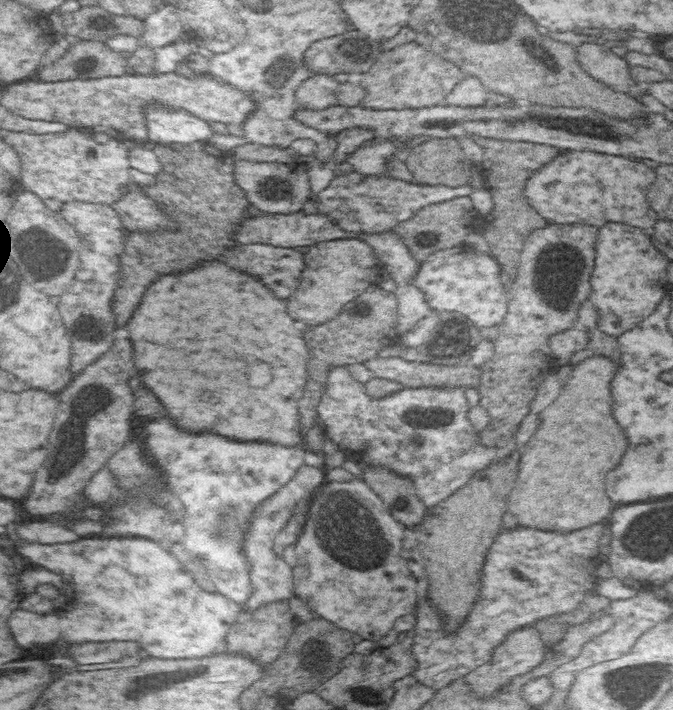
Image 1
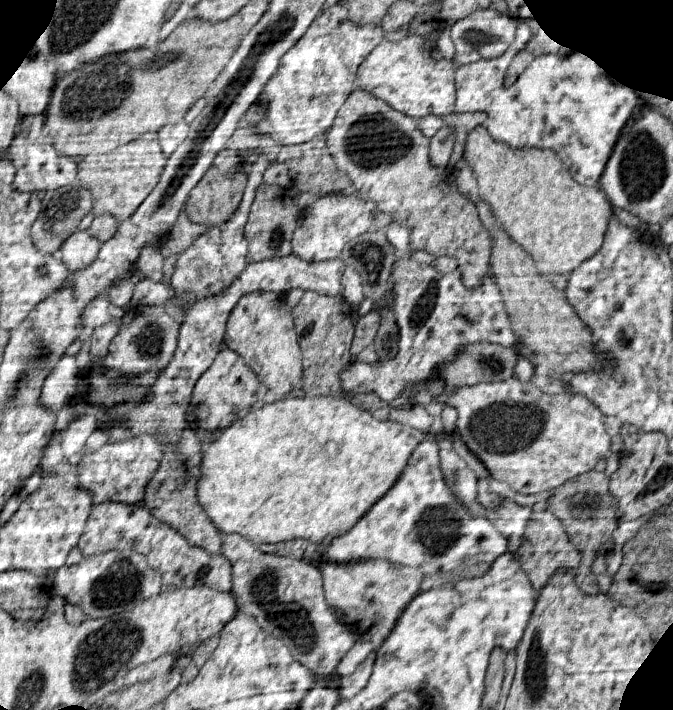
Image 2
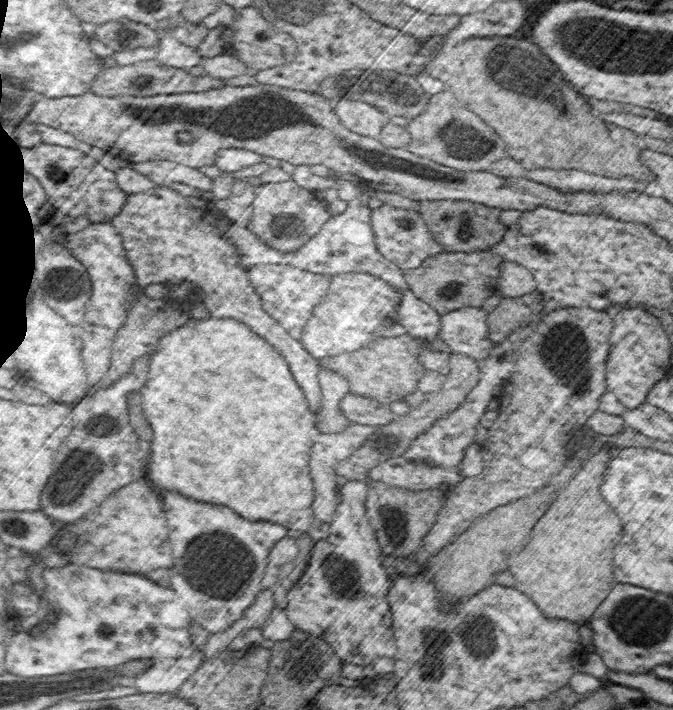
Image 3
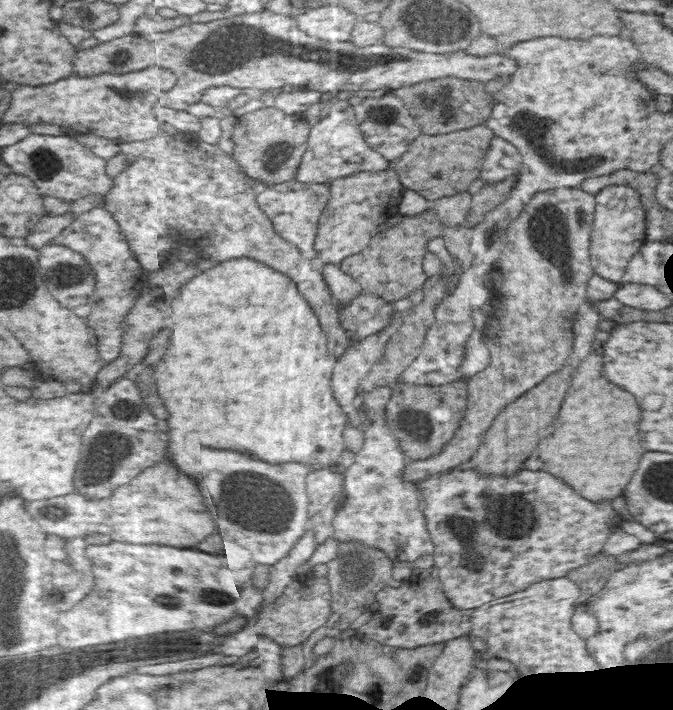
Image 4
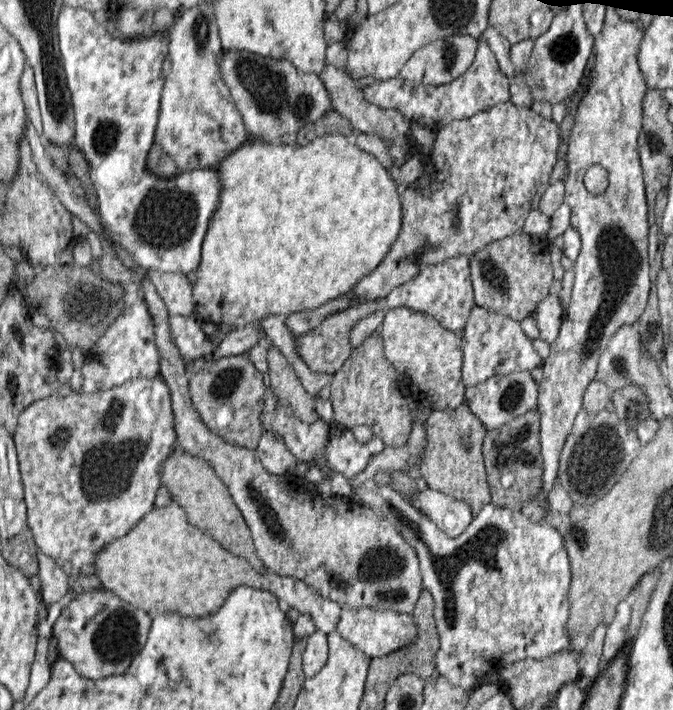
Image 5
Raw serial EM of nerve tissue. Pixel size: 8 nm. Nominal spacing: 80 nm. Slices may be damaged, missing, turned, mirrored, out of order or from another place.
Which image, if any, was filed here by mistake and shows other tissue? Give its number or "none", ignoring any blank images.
none

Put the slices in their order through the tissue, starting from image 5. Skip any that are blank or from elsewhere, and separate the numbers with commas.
5, 4, 3, 2, 1

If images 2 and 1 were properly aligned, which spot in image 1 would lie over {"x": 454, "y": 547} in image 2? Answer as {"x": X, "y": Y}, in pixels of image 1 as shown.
{"x": 215, "y": 552}

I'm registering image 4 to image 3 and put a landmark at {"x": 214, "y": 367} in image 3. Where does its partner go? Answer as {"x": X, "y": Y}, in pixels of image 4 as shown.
{"x": 234, "y": 303}

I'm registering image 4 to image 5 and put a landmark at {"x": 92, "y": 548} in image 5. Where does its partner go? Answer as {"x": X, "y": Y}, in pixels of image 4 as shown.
{"x": 583, "y": 516}

